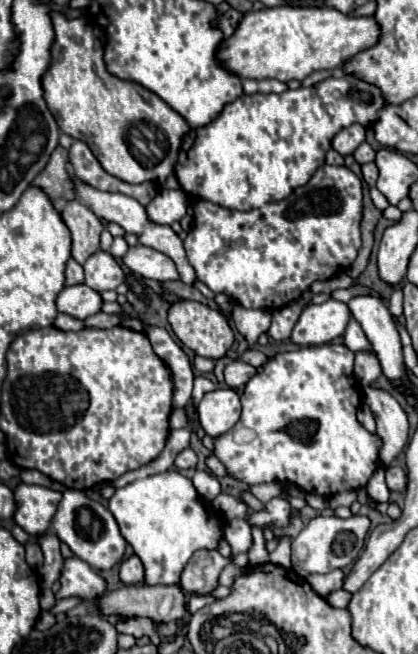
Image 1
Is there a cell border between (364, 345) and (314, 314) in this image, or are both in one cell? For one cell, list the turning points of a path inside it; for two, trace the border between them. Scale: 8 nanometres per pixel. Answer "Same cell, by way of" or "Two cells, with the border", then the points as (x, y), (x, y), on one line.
Two cells, with the border (341, 339), (344, 335), (344, 332), (346, 331), (347, 323), (353, 317)

